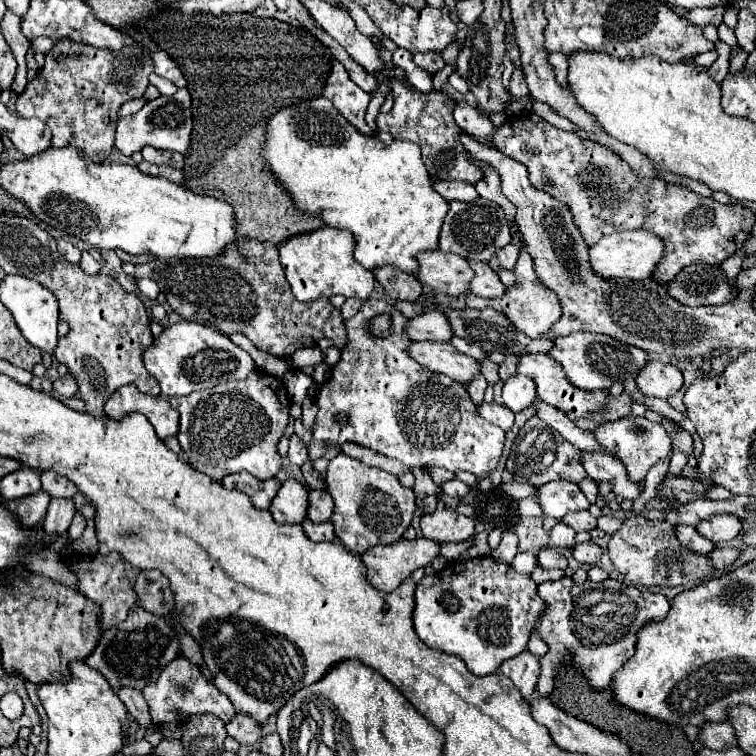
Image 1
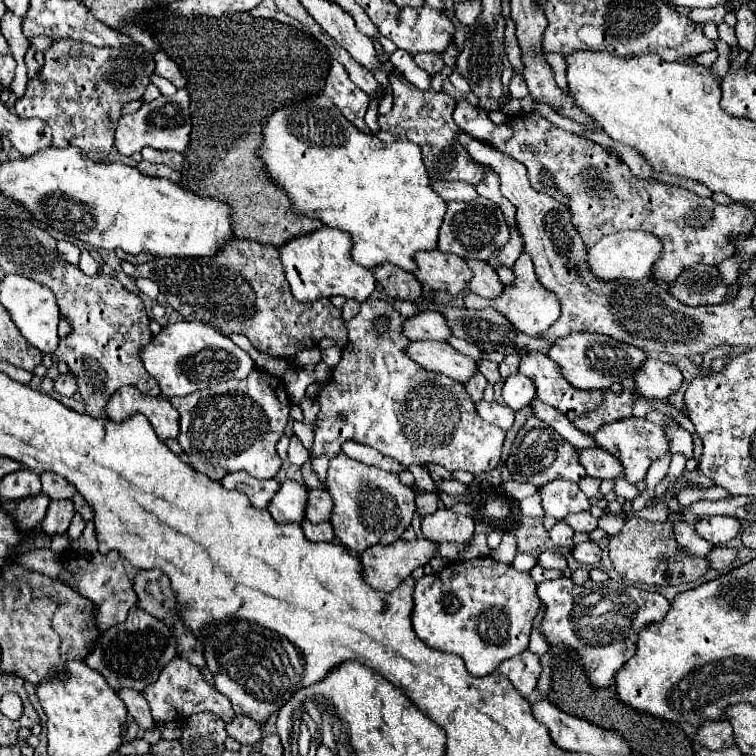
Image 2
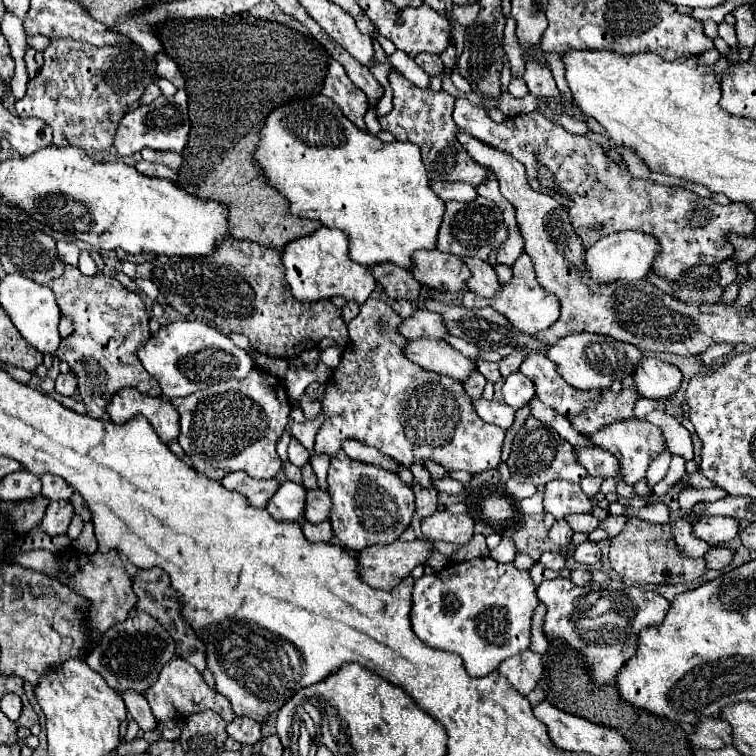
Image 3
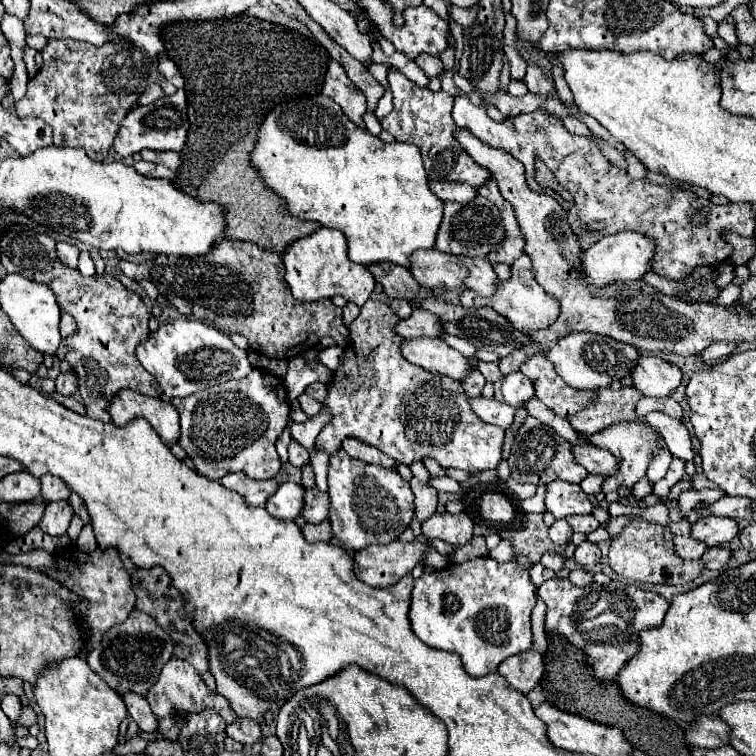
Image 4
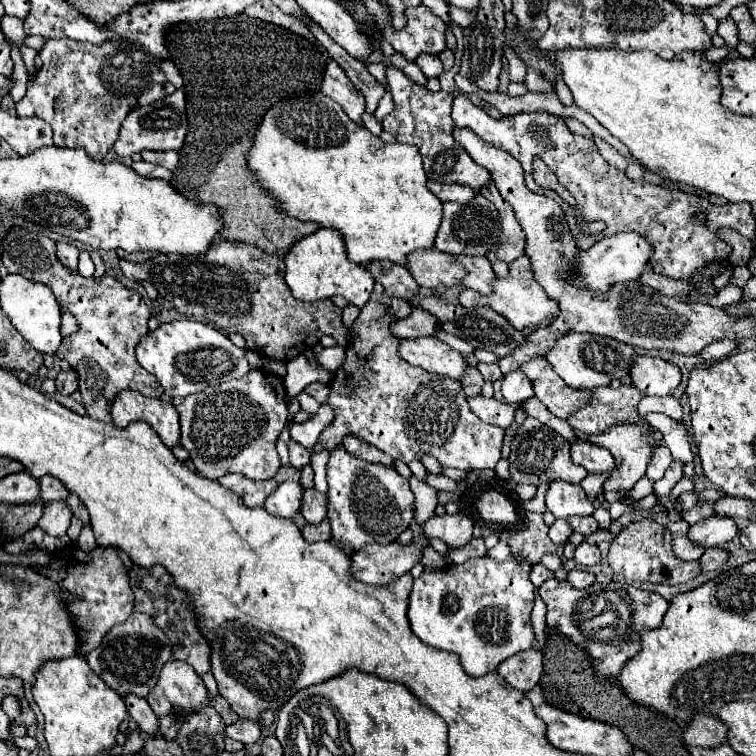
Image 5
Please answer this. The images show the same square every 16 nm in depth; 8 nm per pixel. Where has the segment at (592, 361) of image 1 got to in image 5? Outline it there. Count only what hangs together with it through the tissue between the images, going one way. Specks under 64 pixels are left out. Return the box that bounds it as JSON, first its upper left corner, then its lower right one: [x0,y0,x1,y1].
[546,332,636,390]

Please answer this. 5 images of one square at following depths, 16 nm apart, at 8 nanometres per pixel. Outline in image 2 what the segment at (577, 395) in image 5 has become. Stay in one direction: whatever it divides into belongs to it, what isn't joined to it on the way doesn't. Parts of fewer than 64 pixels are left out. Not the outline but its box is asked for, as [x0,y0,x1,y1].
[518,354,604,418]

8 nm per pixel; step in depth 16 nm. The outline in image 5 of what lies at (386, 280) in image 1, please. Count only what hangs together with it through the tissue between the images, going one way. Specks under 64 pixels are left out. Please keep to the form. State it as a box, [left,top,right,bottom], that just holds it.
[366,260,420,300]

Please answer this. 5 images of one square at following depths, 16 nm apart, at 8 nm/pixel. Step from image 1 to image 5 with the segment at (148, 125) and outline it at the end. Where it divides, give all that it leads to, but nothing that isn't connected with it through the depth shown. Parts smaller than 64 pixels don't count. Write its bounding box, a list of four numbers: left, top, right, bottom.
[114,90,188,156]

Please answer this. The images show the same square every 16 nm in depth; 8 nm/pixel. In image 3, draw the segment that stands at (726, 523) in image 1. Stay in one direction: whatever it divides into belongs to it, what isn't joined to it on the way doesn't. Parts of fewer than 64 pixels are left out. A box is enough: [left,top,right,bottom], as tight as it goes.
[694,516,740,546]

